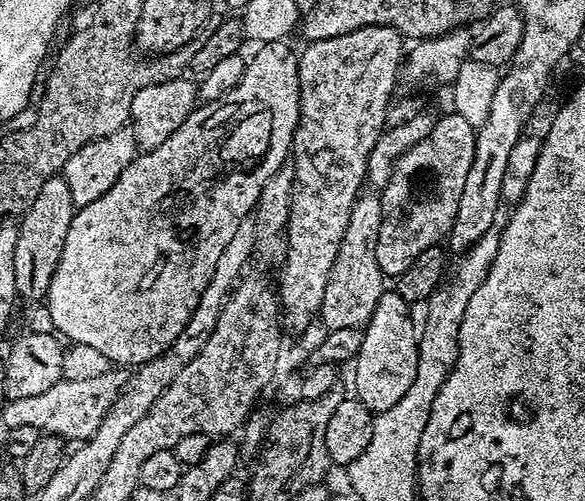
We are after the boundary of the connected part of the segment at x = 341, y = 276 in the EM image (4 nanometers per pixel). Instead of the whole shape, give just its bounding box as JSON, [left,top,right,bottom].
[320,218,387,331]

